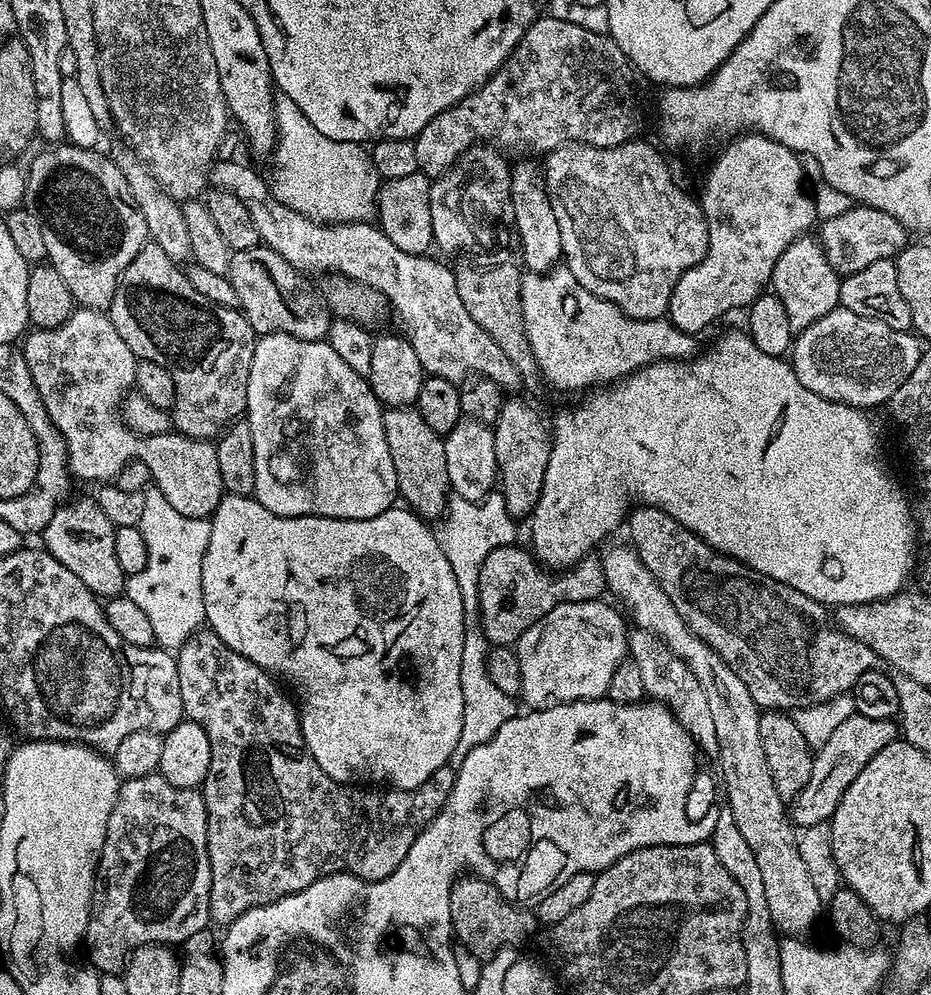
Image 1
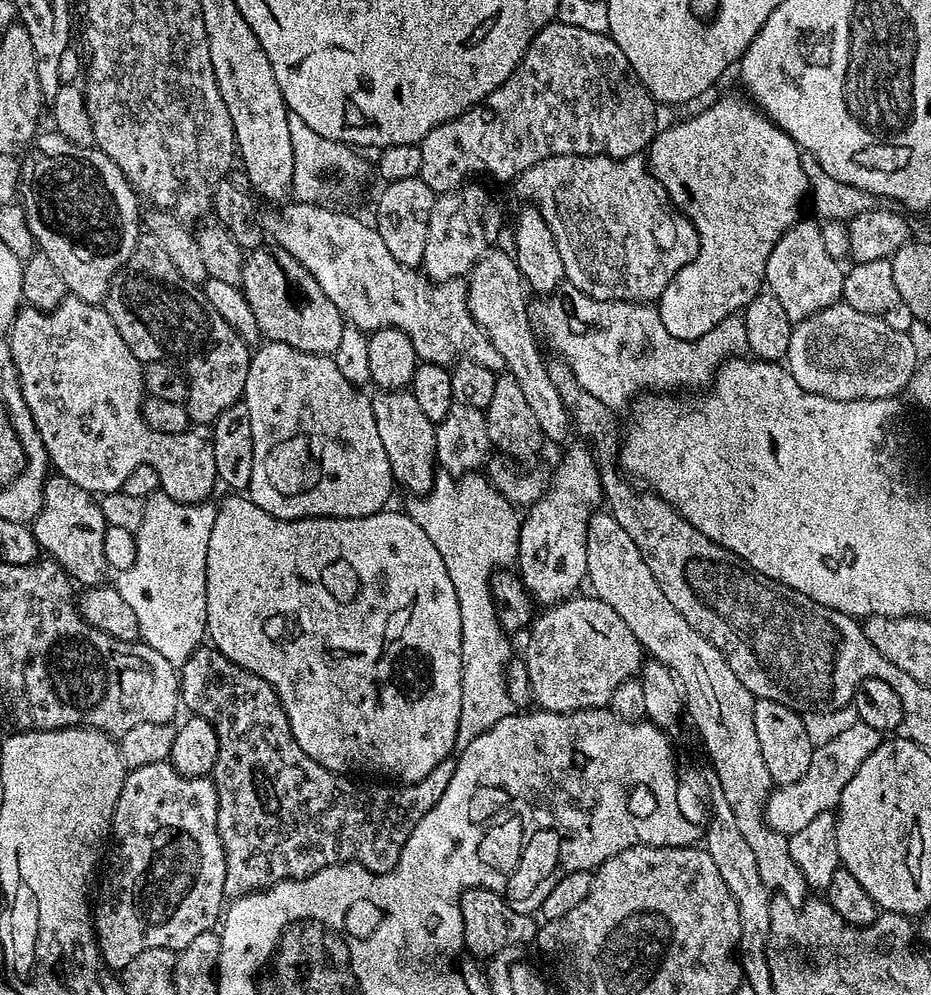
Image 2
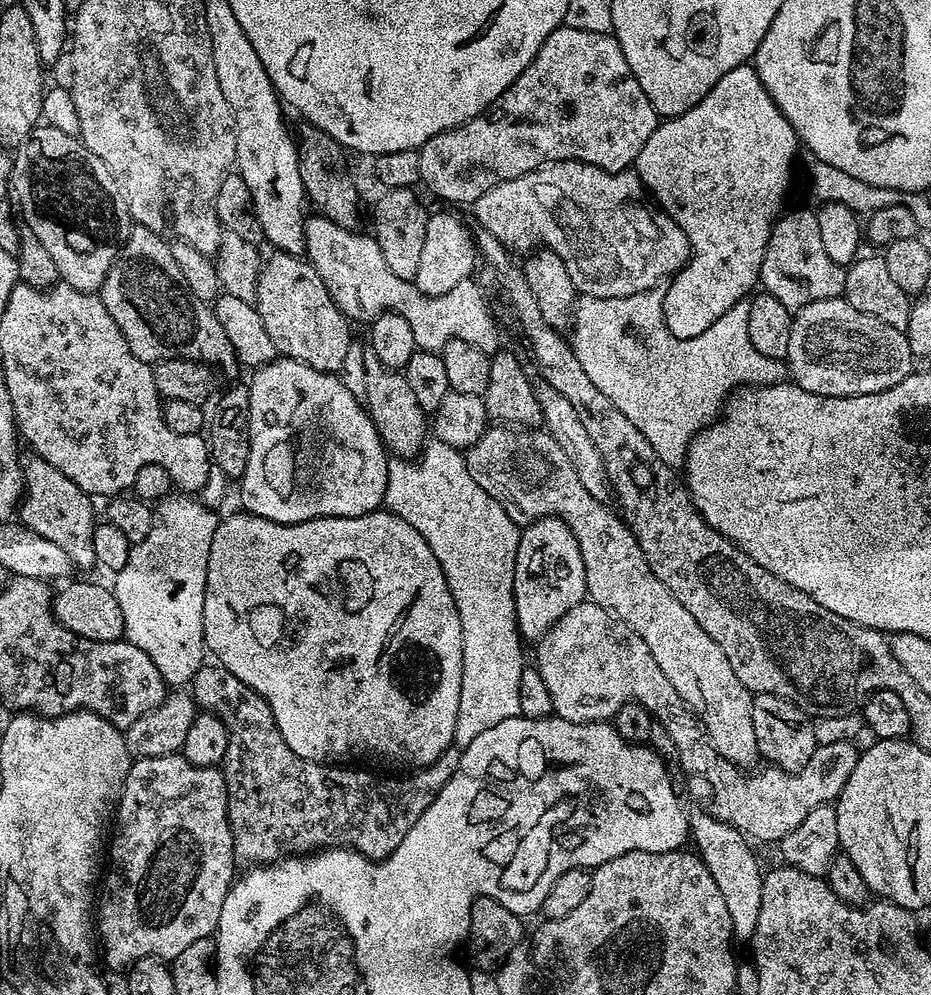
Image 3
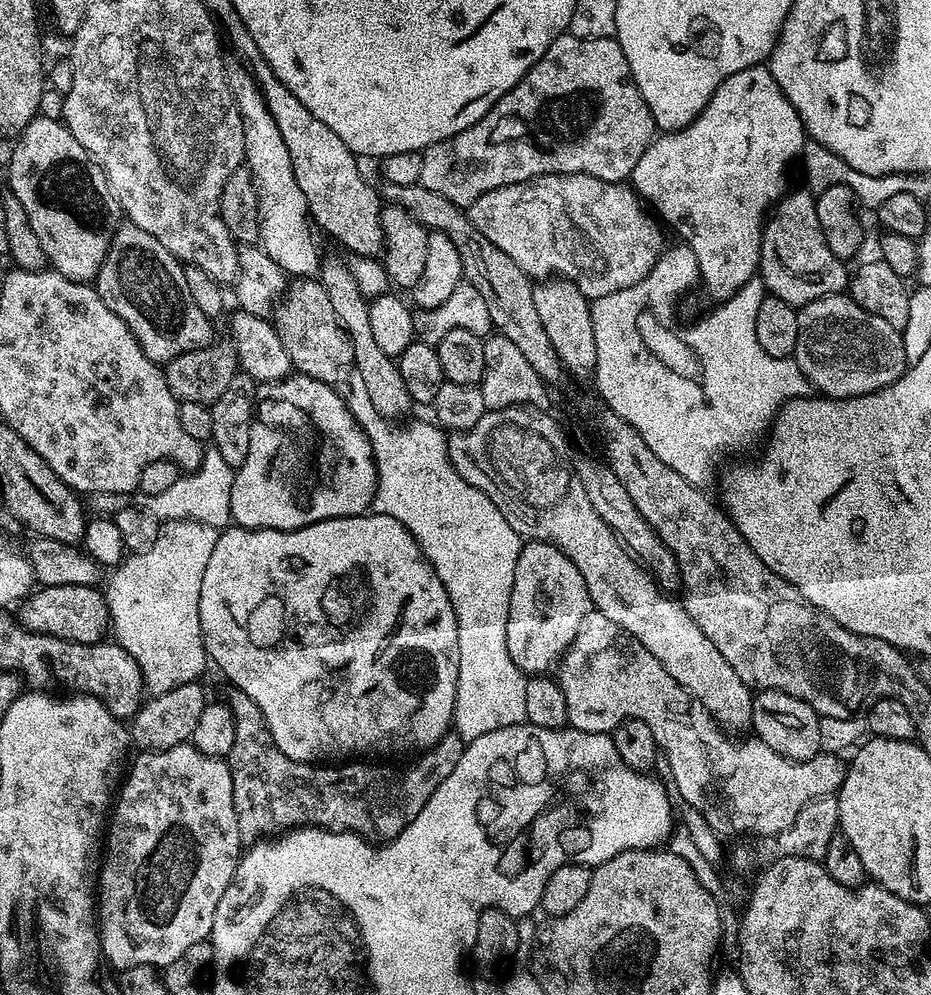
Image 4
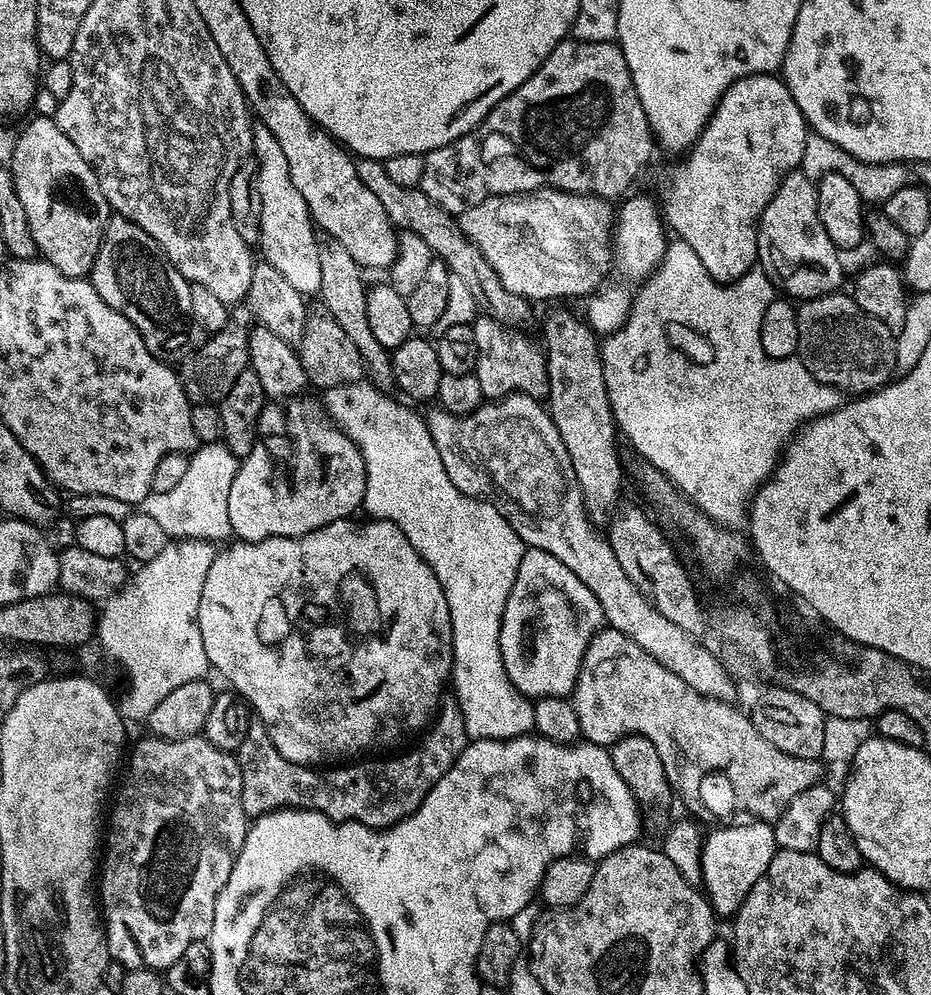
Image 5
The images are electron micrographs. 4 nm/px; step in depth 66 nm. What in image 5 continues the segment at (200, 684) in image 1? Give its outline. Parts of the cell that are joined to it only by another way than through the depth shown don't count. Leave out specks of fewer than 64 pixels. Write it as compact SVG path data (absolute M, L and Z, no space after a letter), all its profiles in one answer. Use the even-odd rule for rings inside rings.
M455 702L441 703L432 723L417 740L420 741L409 752L377 764L352 762L335 770L317 770L282 758L274 742L270 742L264 725L249 723L248 738L234 753L242 776L242 806L252 818L278 808L307 808L309 812L320 812L337 822L356 820L371 828L389 828L422 806L426 794L430 794L433 786L466 750L470 741L460 707Z

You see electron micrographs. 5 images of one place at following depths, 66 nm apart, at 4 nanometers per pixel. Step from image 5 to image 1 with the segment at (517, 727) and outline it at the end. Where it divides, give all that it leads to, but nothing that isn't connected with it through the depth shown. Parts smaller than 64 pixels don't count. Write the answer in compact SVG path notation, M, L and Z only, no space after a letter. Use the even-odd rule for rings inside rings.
M489 494L481 501L449 499L444 515L437 524L440 525L435 525L434 528L436 541L438 546L442 546L442 554L446 554L454 570L454 578L458 578L458 586L464 599L464 615L468 618L475 617L480 607L477 588L482 564L492 550L517 543L517 521L506 510L503 495ZM465 627L462 642L462 670L460 671L462 702L464 703L462 735L458 737L458 746L454 746L451 759L451 763L456 766L463 762L466 754L470 754L470 750L474 750L476 746L482 746L482 742L490 742L490 738L498 734L498 730L505 722L510 722L510 718L518 715L517 701L513 697L502 694L502 690L498 690L498 686L494 686L494 682L490 680L490 674L486 670L489 647L489 640L479 627Z

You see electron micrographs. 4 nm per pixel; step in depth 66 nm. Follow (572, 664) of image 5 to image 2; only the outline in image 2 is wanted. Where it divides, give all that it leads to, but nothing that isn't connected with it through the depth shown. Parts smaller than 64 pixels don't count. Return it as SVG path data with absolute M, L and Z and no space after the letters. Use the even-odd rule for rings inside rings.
M587 447L572 448L560 460L556 473L550 476L550 483L543 496L523 513L520 522L520 554L518 557L518 575L525 590L533 601L540 606L561 604L581 591L580 583L585 583L588 575L586 566L586 544L588 542L588 521L594 510L602 504L600 489L600 469L596 465L595 455Z

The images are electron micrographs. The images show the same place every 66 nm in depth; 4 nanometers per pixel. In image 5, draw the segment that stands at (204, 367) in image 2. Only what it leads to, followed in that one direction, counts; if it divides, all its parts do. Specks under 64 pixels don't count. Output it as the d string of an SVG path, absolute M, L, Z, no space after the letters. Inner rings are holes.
M113 215L109 219L100 249L94 258L90 279L102 302L118 310L118 314L122 314L135 326L138 334L142 334L142 342L146 342L151 352L172 352L187 342L188 336L184 331L194 325L194 314L190 310L192 285L182 278L182 274L178 274L176 267L165 258L163 248L154 242L154 238L150 238L150 234L146 234L146 230L142 230L142 226L130 222L125 216Z

